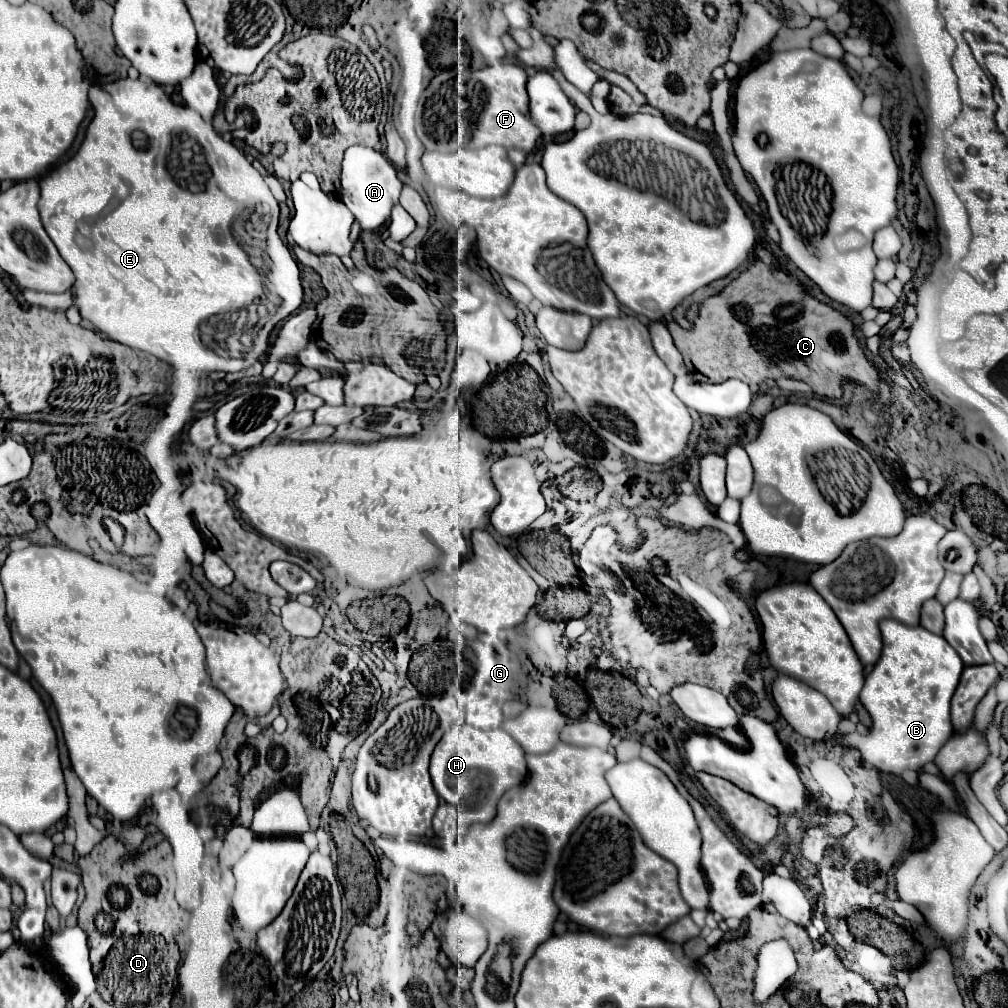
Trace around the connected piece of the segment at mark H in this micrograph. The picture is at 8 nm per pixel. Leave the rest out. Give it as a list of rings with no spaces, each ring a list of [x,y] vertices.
[[[455,723],[437,743],[431,755],[429,773],[441,799],[453,803],[461,817],[473,815],[473,821],[463,821],[465,825],[471,825],[489,823],[497,815],[497,801],[505,791],[521,785],[527,775],[527,763],[523,749],[509,733],[505,733],[505,729],[481,731],[467,723]]]

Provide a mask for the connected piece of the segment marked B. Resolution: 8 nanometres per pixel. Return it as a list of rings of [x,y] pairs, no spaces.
[[[885,619],[879,627],[883,633],[881,659],[865,677],[865,687],[859,697],[873,725],[867,735],[838,731],[835,737],[837,743],[859,751],[861,759],[875,769],[901,775],[907,769],[919,771],[925,763],[933,761],[941,745],[953,735],[949,703],[965,665],[941,635],[933,635],[921,625],[909,627]]]

